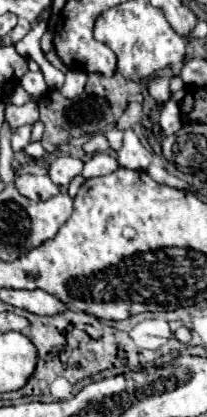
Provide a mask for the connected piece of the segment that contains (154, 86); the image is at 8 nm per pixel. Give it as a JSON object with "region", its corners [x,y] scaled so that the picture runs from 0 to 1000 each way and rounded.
{"region":[[[739,185],[739,189],[710,199],[710,209],[720,209],[729,233],[739,233],[758,247],[797,252],[797,247],[826,237],[826,213],[816,213],[816,189],[807,189],[807,185]]]}

